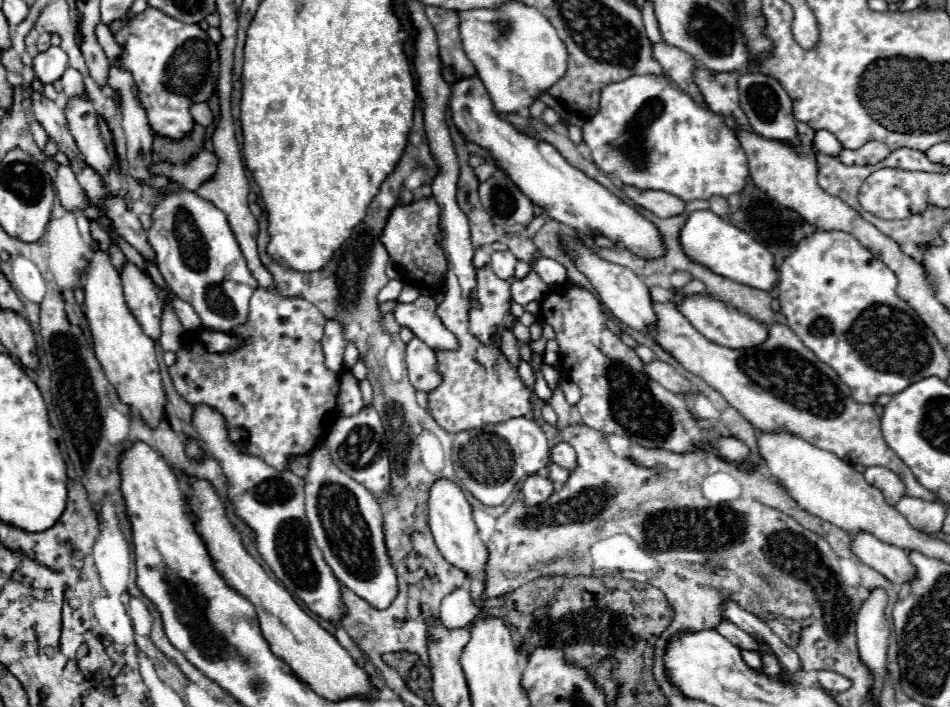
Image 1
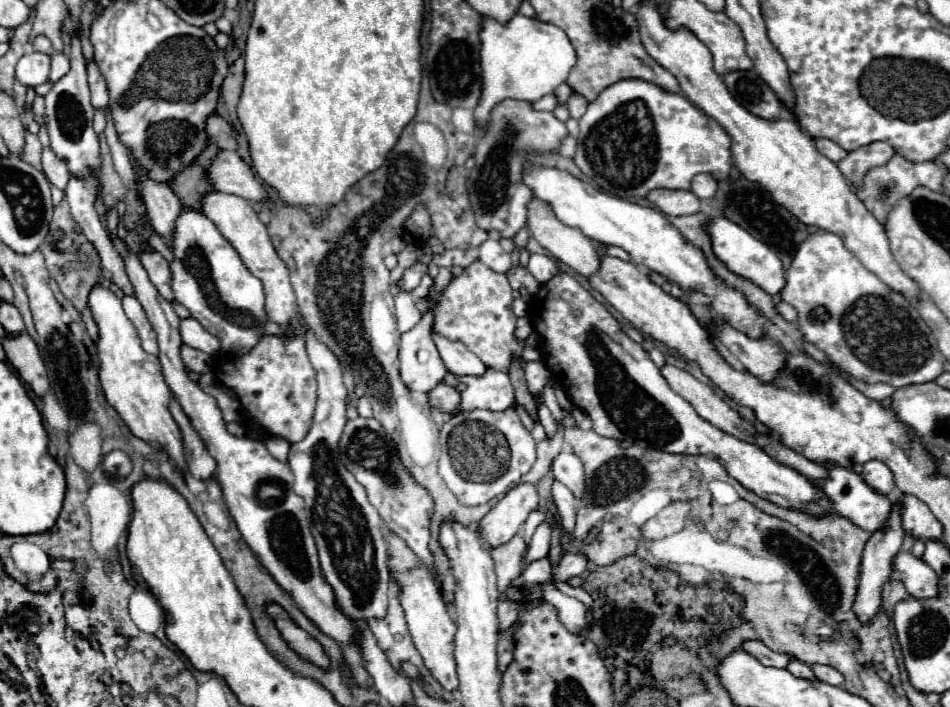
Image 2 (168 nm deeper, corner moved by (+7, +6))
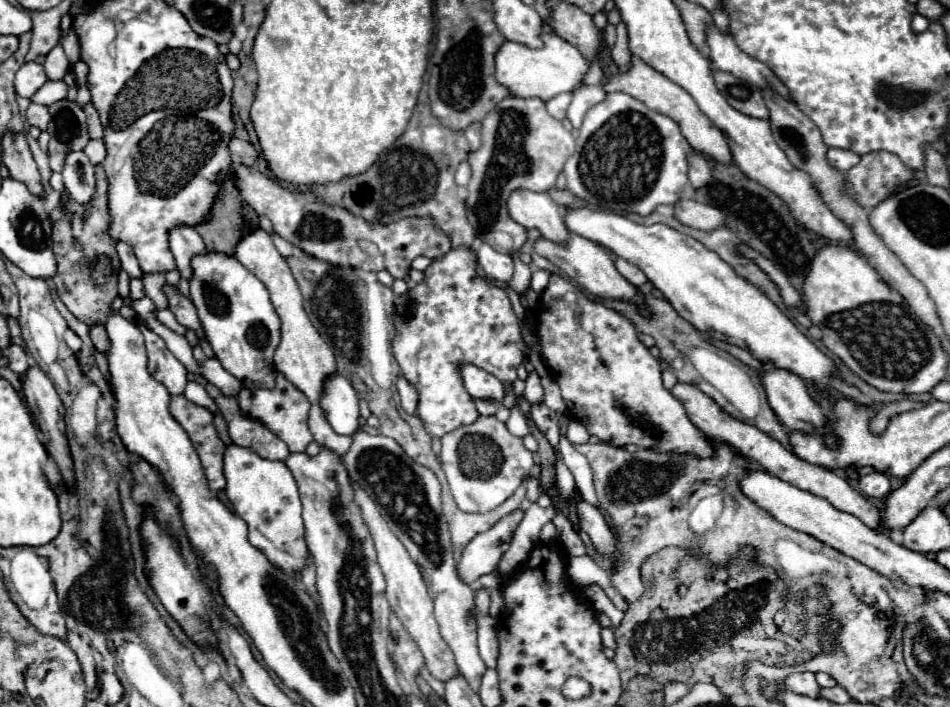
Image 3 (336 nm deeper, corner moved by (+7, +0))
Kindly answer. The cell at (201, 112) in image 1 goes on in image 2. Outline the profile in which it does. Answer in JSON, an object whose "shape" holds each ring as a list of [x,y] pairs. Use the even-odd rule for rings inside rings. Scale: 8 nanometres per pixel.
{"shape":[[[211,115],[209,117],[207,131],[209,131],[211,141],[217,143],[221,149],[225,149],[225,151],[237,151],[239,143],[235,139],[235,133],[233,133],[231,125],[225,119],[221,119],[219,115]]]}

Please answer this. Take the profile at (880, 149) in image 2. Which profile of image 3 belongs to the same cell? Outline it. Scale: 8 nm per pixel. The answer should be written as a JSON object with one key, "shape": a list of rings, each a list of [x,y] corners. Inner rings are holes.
{"shape":[[[875,151],[863,155],[861,161],[845,173],[845,189],[869,213],[897,185],[907,183],[913,175],[895,153]]]}

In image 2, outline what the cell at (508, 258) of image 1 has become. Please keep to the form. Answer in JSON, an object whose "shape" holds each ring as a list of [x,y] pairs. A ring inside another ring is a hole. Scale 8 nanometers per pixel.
{"shape":[[[487,239],[479,245],[479,261],[483,261],[495,273],[507,273],[511,269],[511,255],[503,251],[497,239]]]}

